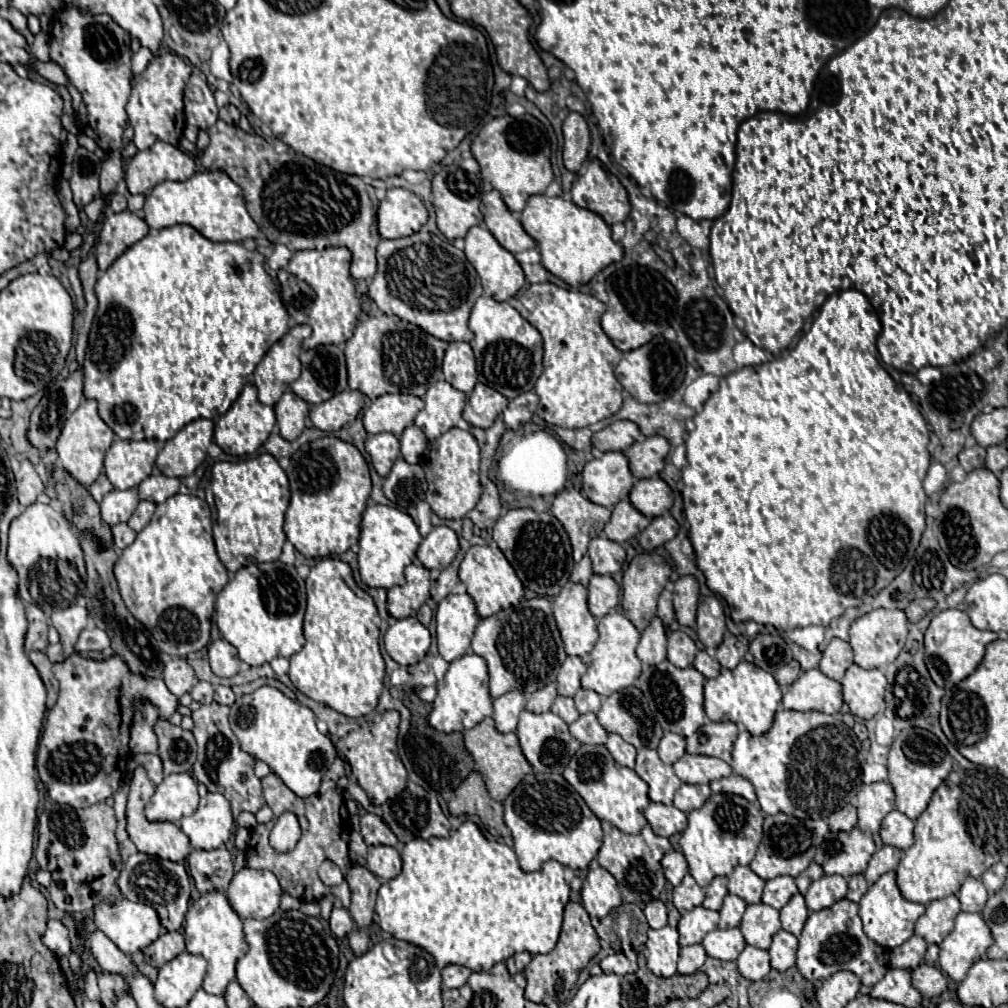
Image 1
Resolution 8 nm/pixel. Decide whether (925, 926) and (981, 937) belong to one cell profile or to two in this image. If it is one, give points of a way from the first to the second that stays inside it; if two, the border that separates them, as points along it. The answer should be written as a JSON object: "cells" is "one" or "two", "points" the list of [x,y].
{"cells":"two","points":[[939,946],[942,944],[942,941],[944,941],[944,939],[954,930],[956,917],[961,913],[961,911]]}

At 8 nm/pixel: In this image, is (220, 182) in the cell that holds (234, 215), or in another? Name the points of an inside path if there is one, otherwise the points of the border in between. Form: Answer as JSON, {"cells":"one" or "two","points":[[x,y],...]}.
{"cells":"one","points":[[229,199]]}

